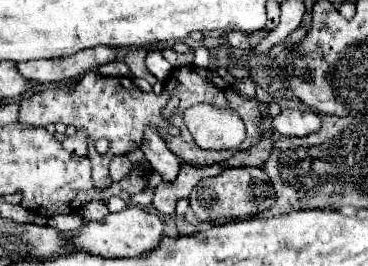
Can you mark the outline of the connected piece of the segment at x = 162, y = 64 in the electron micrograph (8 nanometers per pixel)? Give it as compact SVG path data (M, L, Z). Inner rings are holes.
M148 50L148 56L146 56L146 68L158 78L158 80L166 80L172 72L172 66L170 62L162 56L162 50Z

